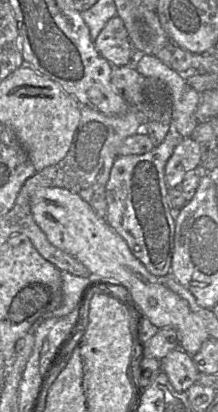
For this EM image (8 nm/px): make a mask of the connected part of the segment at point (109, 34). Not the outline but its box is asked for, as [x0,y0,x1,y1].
[95,16,137,67]

